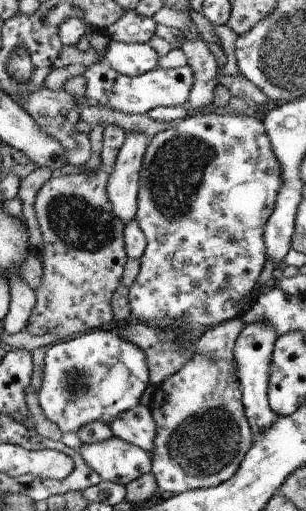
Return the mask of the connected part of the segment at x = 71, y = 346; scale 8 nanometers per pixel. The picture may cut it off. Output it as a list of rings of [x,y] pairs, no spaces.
[[[115,327],[110,330],[97,328],[48,346],[44,357],[44,384],[39,389],[38,398],[45,417],[58,425],[63,434],[77,432],[83,425],[93,421],[101,421],[109,426],[109,423],[117,419],[121,413],[140,404],[141,395],[150,385],[147,357],[143,349],[133,341],[127,341],[123,335],[119,337],[121,328]]]

